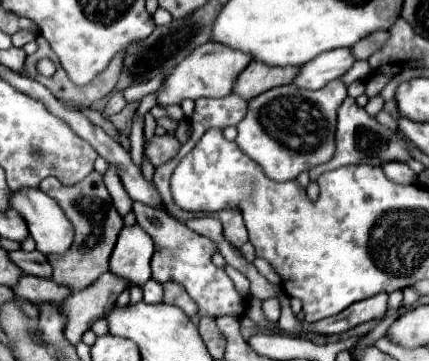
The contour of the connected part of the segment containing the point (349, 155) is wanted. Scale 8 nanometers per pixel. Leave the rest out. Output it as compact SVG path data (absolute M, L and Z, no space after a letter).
M346 97L344 103L338 107L338 121L336 121L336 151L328 163L316 165L310 169L310 179L318 179L324 171L348 165L348 163L368 163L368 165L384 165L386 161L406 161L410 157L406 143L400 133L392 133L374 117L370 117L362 107L356 105L352 97Z

